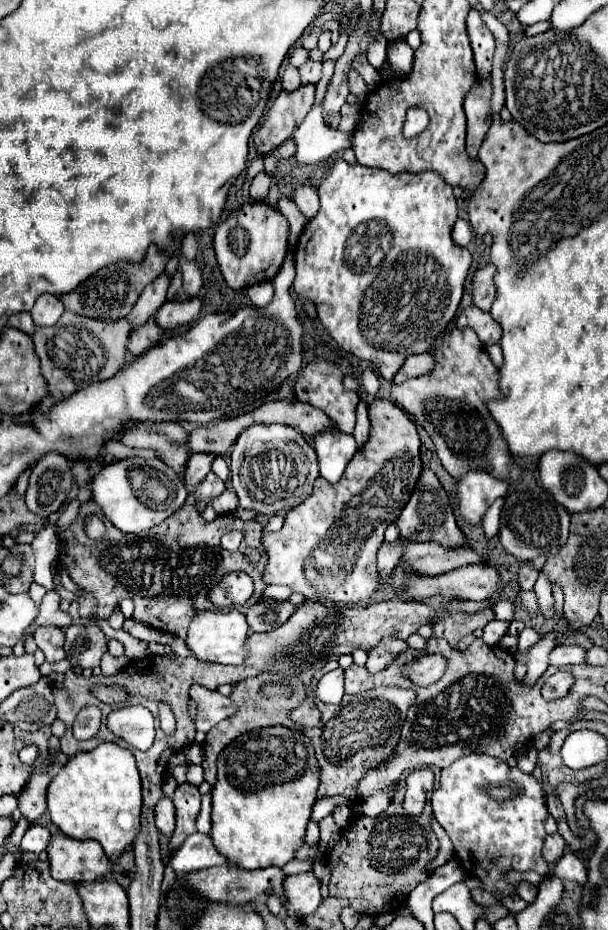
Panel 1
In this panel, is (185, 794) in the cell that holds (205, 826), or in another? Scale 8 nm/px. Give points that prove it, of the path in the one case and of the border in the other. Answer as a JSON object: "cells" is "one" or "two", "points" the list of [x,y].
{"cells":"two","points":[[198,831],[196,827],[196,819],[200,812],[202,796]]}

